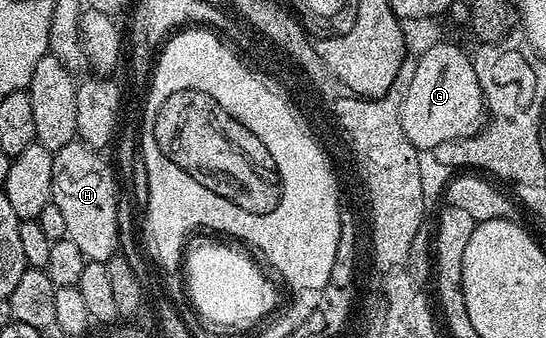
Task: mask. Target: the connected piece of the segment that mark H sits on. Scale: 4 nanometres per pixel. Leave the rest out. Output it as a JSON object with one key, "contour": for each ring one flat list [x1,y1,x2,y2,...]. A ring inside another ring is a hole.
{"contour":[[74,139,71,143,67,143,67,147,56,150,53,155,53,200,51,202,55,207,59,207,64,221,67,223,68,237,79,246,79,251,83,251,86,261,110,261,118,252,117,249,117,181,113,178,113,169,107,162,101,158,102,154,96,149,92,149,90,145,85,145,80,139]]}

